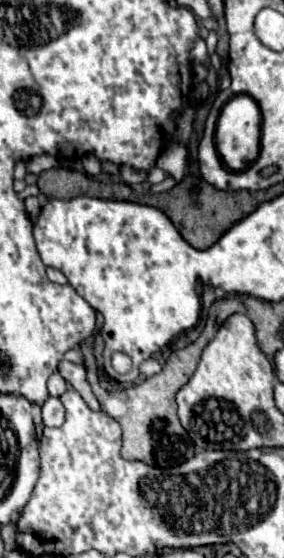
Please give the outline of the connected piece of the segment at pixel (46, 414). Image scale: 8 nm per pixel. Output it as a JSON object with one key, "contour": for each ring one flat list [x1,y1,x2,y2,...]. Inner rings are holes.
{"contour":[[48,398,42,406,42,420,44,420,44,426,48,428,58,428,64,424,64,418,66,418,66,410,60,402,60,398]]}

